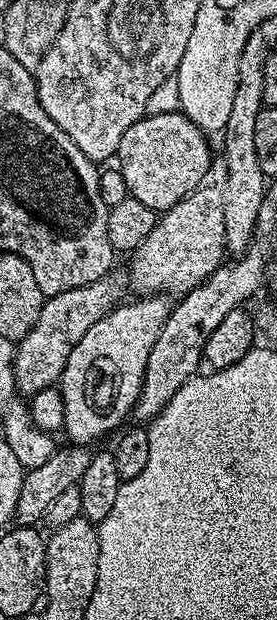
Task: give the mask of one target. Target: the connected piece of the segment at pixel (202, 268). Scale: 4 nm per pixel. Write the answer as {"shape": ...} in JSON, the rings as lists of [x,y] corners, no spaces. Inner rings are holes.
{"shape":[[[222,159],[212,160],[203,184],[185,199],[178,201],[173,208],[166,210],[156,220],[153,231],[130,254],[131,285],[139,295],[182,295],[195,289],[213,271],[225,261],[225,195],[223,184],[227,181],[227,162]]]}

